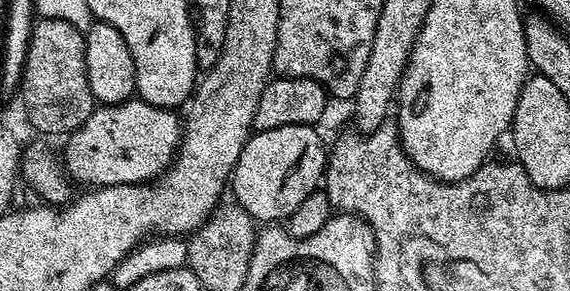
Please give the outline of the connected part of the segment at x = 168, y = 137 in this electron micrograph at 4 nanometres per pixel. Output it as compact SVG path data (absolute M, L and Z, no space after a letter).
M137 96L128 102L117 102L115 106L99 105L92 112L92 116L88 116L88 120L84 120L84 124L80 124L80 128L76 128L65 139L64 165L67 175L75 183L87 182L85 185L90 188L144 183L157 178L174 161L178 143L182 140L180 118L176 115L174 110L153 106Z

